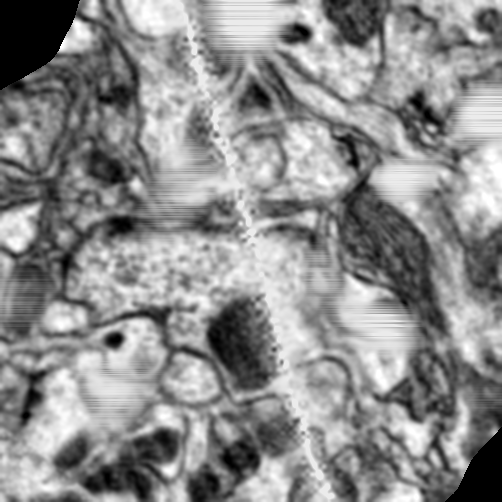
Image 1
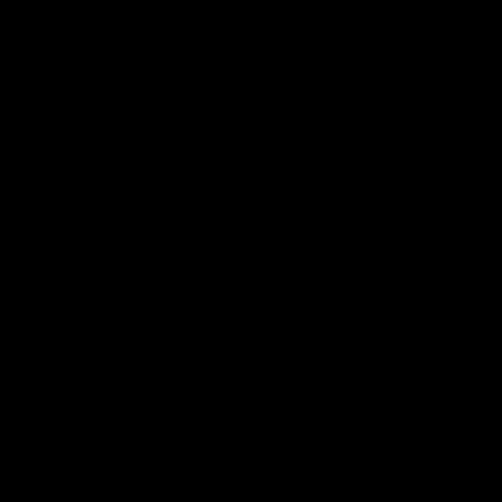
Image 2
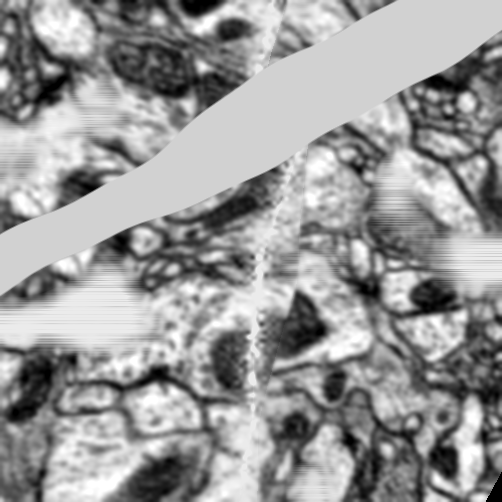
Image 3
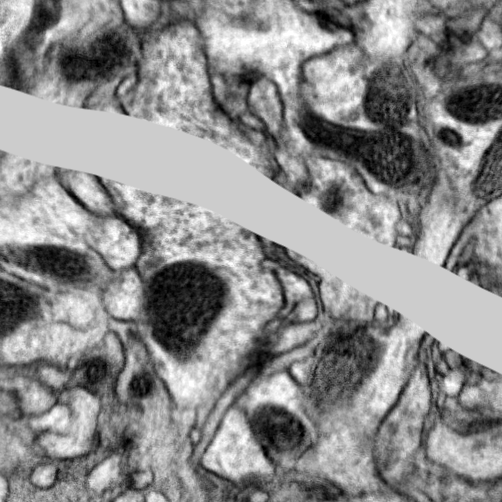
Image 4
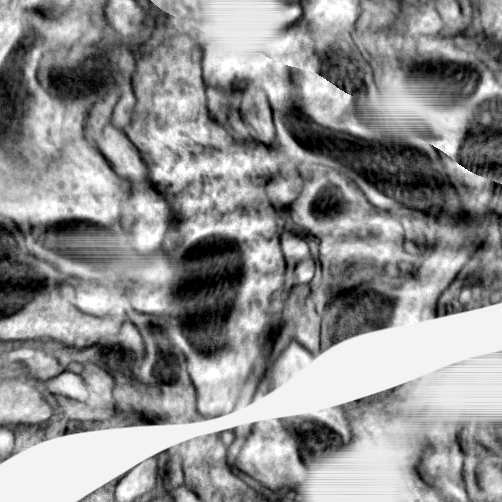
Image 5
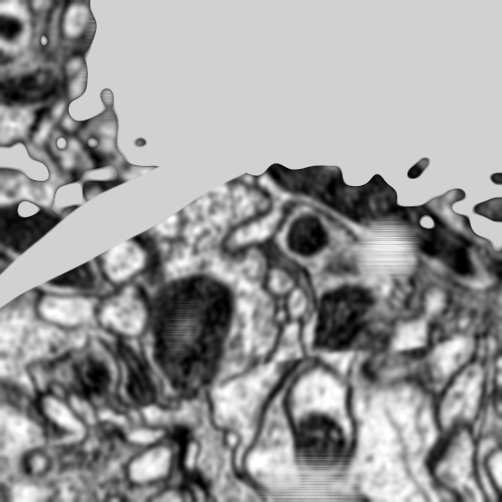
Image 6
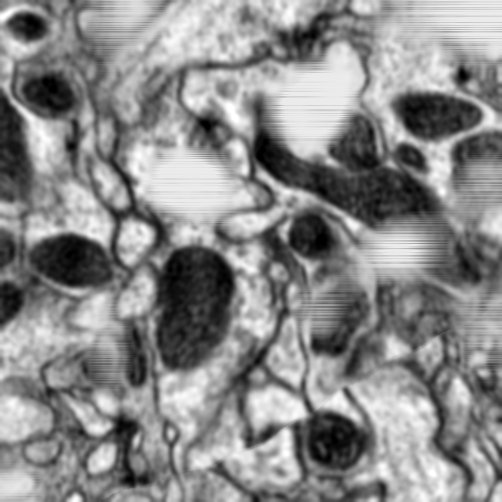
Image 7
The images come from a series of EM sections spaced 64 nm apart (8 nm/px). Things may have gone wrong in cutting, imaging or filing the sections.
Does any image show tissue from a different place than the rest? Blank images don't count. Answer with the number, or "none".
none

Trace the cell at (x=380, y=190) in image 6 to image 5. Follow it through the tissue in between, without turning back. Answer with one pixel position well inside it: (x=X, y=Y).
(x=406, y=174)

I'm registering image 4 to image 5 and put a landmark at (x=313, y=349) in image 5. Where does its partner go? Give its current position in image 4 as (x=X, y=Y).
(x=304, y=383)

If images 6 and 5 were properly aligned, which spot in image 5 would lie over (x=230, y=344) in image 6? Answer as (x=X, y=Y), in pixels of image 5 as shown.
(x=247, y=300)

